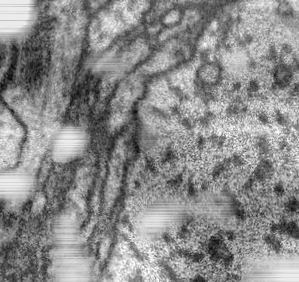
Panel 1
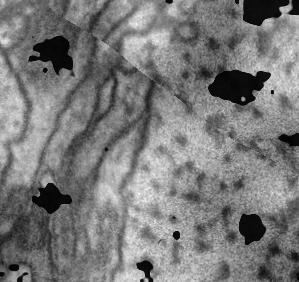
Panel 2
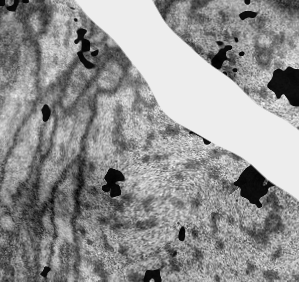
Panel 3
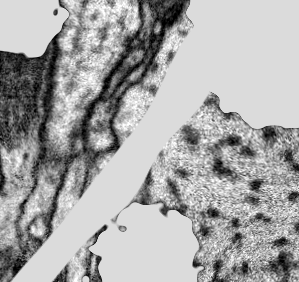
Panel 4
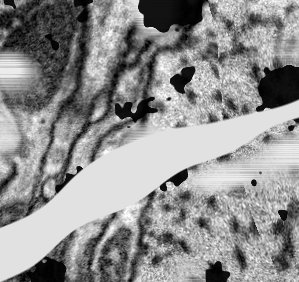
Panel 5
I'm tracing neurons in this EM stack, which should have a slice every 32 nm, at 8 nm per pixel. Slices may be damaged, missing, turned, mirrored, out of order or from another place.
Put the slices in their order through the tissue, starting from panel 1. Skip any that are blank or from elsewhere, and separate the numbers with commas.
1, 3, 2, 5, 4

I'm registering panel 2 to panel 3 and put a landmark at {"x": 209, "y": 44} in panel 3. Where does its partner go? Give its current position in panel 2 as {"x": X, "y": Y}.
{"x": 214, "y": 24}

